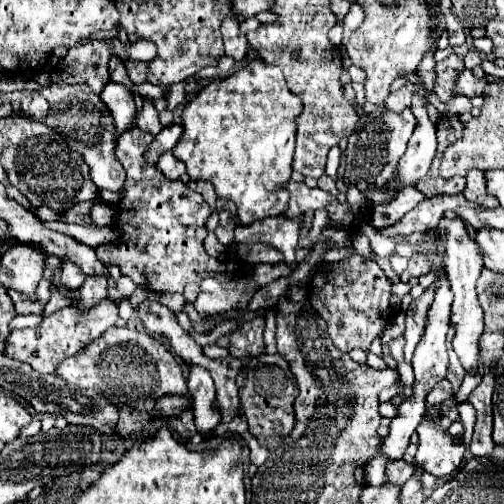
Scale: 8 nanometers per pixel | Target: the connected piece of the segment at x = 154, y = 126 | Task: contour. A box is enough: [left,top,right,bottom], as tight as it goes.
[136,98,162,134]

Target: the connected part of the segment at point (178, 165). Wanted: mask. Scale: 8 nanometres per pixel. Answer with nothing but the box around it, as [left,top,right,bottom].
[156,152,190,182]

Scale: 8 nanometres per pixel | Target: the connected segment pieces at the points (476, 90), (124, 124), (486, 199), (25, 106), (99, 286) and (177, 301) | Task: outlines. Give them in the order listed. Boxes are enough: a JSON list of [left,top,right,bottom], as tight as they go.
[[456,70,486,96],[100,82,136,142],[464,170,498,208],[22,94,50,120],[78,276,108,310],[158,292,186,312]]

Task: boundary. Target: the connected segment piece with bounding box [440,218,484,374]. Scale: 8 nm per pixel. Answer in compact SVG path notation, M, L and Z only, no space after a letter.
M442 218L440 224L446 226L446 274L450 278L450 286L454 292L452 324L454 324L456 334L452 340L452 348L458 354L464 370L470 374L476 374L476 370L478 370L478 338L482 334L482 322L484 322L482 306L480 306L478 296L476 296L476 280L478 280L484 264L482 264L482 258L478 254L476 242L468 236L460 218L456 218L456 220Z

